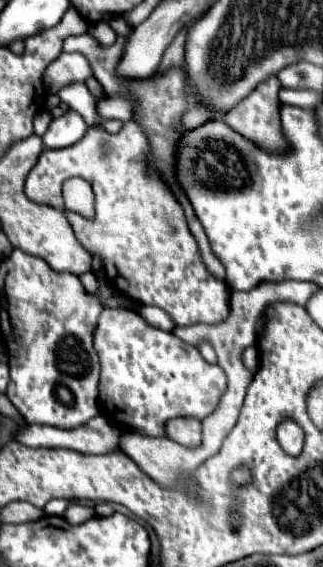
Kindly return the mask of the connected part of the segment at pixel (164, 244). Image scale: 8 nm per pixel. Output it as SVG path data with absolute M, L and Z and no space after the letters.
M134 120L126 122L118 134L108 134L102 128L88 128L84 138L76 142L72 148L62 148L56 152L44 150L38 164L28 172L24 194L38 204L48 204L56 208L64 208L62 200L62 182L80 176L94 190L94 218L88 220L76 212L66 212L68 220L72 220L74 234L78 242L90 252L98 254L104 260L104 272L110 286L116 286L122 294L132 296L140 304L158 306L166 310L178 326L192 324L218 324L224 322L230 314L230 288L224 280L214 278L202 256L194 236L188 230L184 210L168 184L160 180L154 172L148 172L148 162L152 160L150 142L142 130L142 126Z

